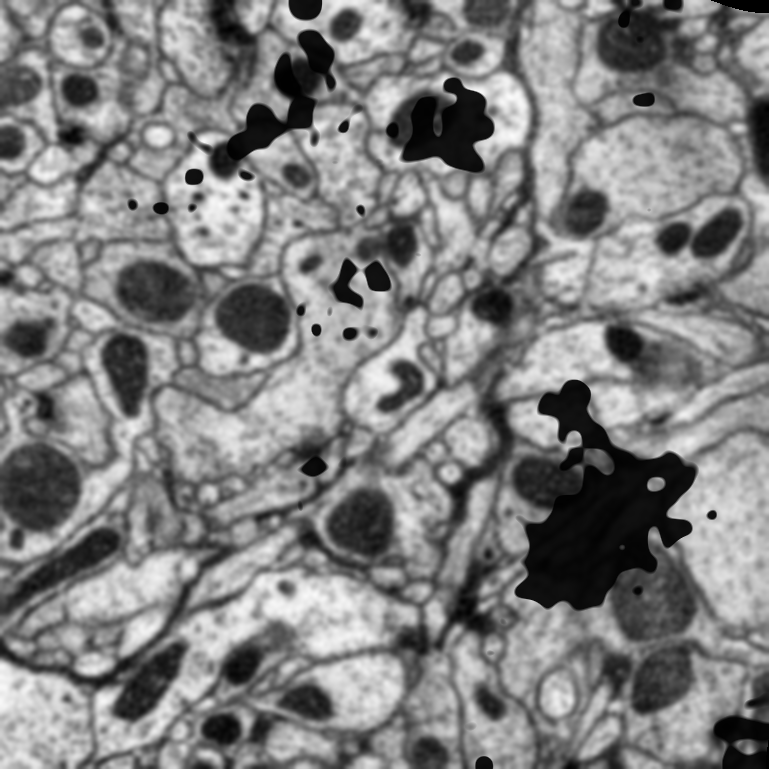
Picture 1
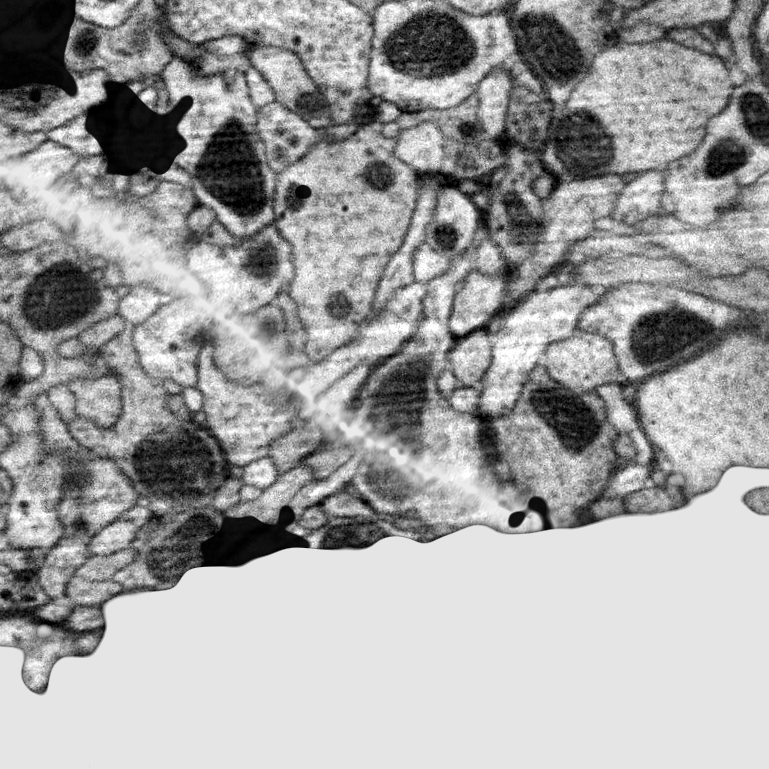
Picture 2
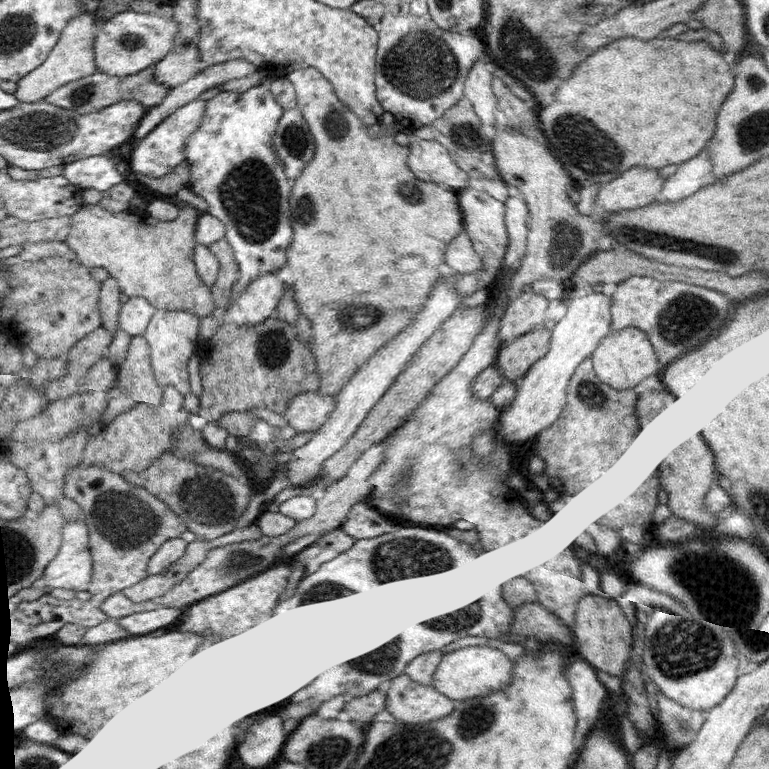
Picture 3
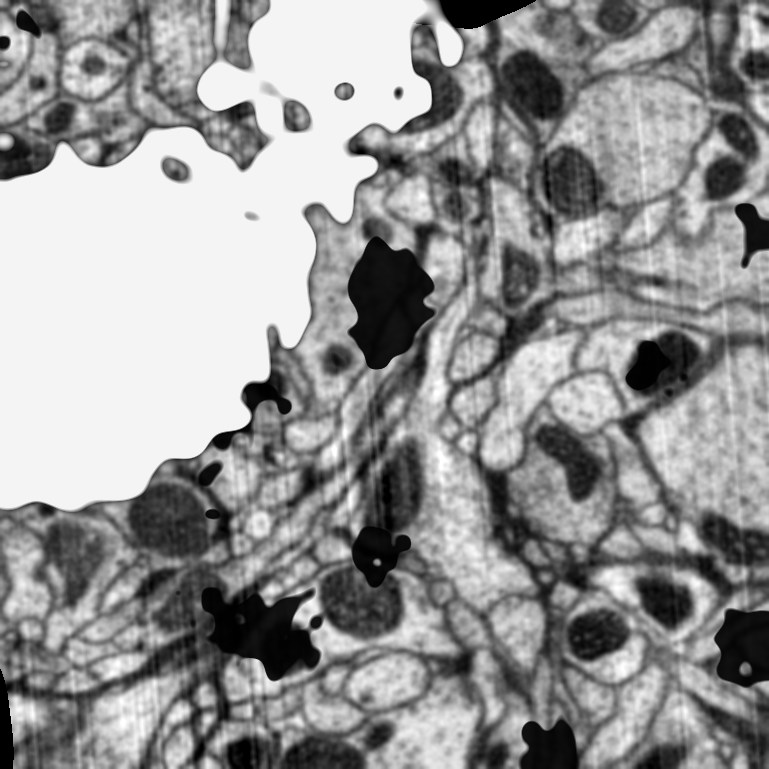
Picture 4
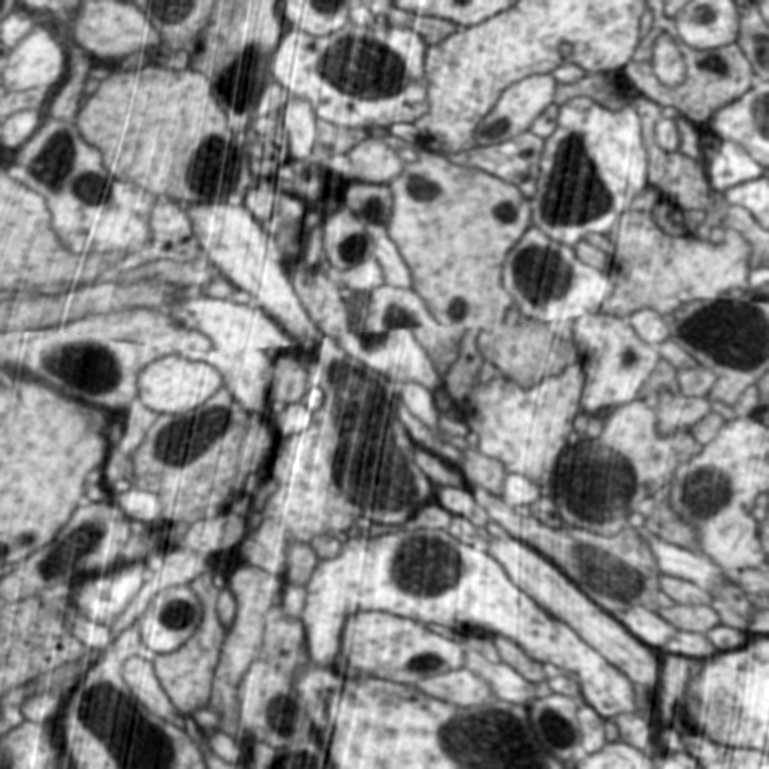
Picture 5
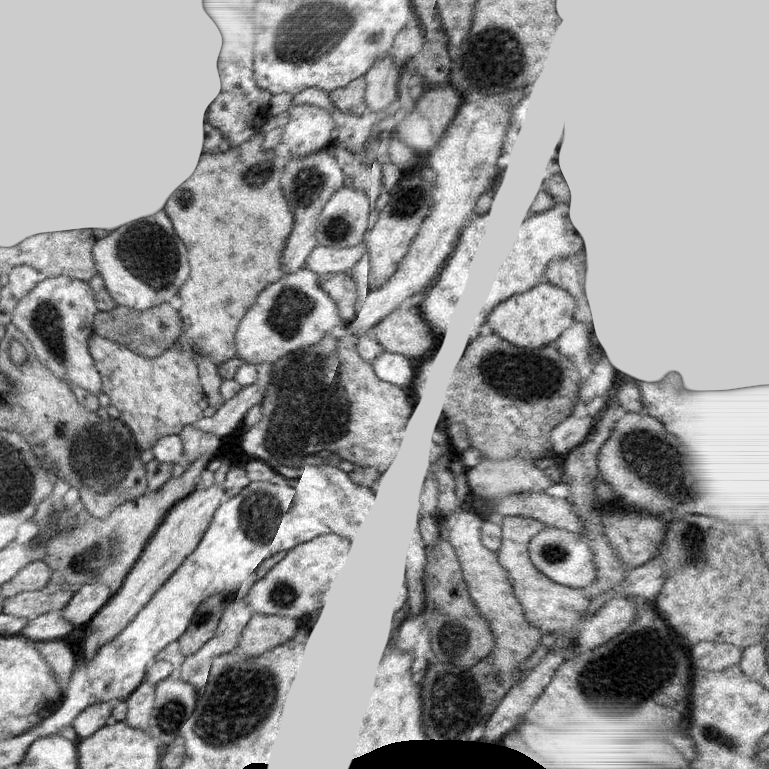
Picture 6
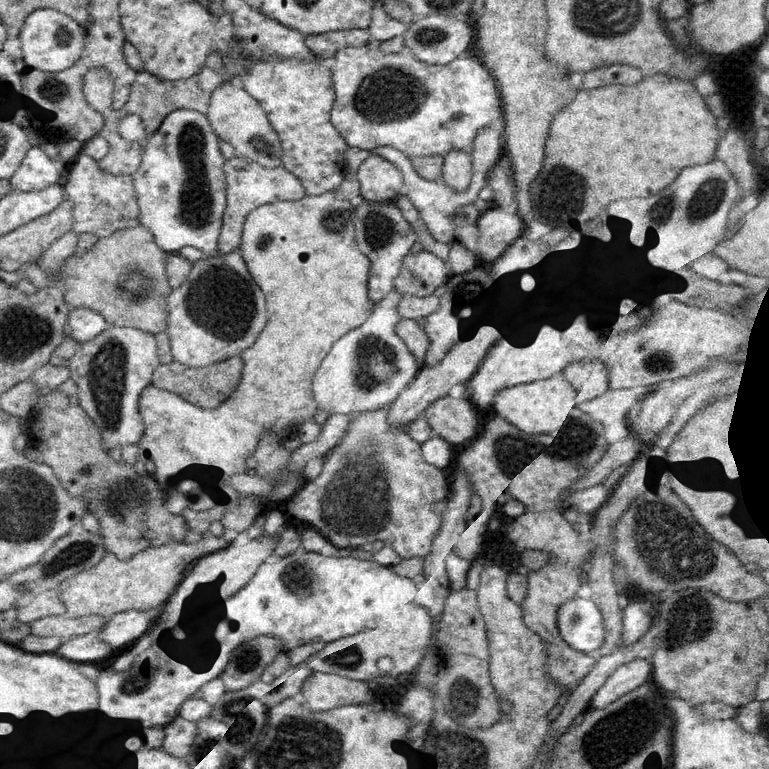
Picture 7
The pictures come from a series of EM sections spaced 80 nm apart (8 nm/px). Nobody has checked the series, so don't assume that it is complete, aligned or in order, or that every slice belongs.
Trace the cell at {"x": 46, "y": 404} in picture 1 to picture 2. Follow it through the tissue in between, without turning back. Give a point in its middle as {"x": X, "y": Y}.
{"x": 177, "y": 465}

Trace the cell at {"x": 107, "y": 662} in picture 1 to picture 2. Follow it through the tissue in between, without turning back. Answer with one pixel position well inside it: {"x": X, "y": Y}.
{"x": 81, "y": 621}

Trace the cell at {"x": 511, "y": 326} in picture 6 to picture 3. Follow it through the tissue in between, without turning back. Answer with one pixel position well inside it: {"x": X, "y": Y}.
{"x": 625, "y": 359}

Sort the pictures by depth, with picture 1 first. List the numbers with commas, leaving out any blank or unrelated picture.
1, 7, 6, 5, 2, 4, 3

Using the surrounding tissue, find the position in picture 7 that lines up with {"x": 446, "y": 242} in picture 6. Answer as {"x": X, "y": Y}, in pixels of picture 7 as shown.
{"x": 492, "y": 338}

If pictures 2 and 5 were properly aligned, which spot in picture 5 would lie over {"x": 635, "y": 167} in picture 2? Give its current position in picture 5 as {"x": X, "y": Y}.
{"x": 165, "y": 189}

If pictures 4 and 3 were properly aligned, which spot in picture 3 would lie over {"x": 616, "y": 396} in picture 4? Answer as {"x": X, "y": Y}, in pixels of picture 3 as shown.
{"x": 647, "y": 354}

